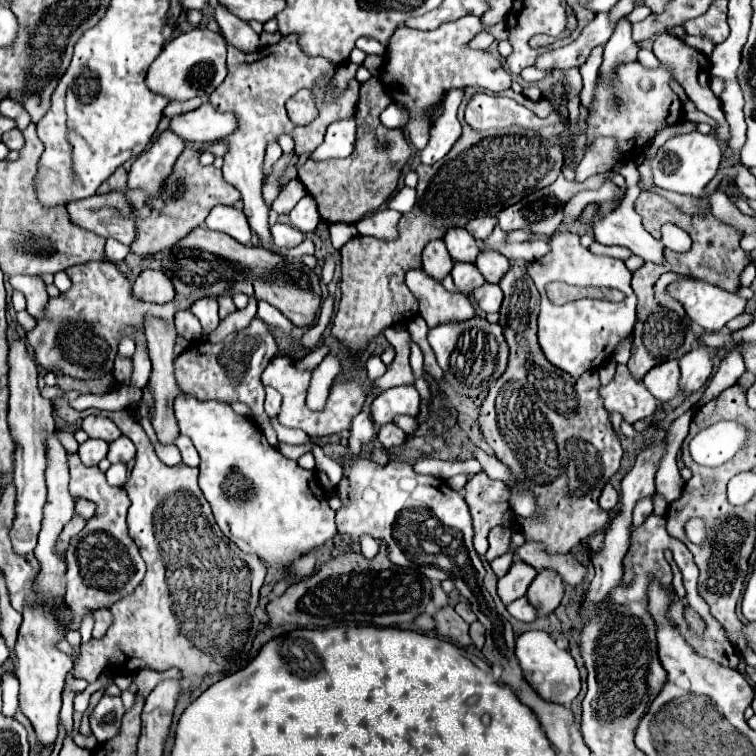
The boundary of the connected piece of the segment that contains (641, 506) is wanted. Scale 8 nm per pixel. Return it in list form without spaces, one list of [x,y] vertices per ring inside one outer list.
[[[653,496],[643,498],[640,502],[638,502],[638,506],[634,508],[634,526],[644,524],[644,520],[653,513],[653,506]]]

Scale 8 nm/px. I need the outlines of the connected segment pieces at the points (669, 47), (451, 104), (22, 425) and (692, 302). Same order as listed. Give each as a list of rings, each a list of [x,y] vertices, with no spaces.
[[[666,32],[656,38],[656,42],[654,42],[654,56],[656,56],[660,62],[664,62],[664,64],[668,64],[668,66],[672,68],[672,74],[674,74],[676,82],[686,90],[688,98],[696,104],[696,108],[702,110],[704,114],[708,114],[710,118],[714,118],[714,120],[720,122],[720,126],[716,128],[716,136],[718,136],[720,140],[728,140],[728,124],[726,124],[726,120],[724,120],[724,112],[722,112],[722,108],[720,108],[720,100],[712,94],[710,84],[708,84],[708,80],[710,80],[710,74],[708,74],[708,68],[710,68],[708,58],[706,58],[704,54],[700,54],[698,50],[686,46],[682,40],[678,40],[678,38],[674,38],[674,36],[668,36]]]
[[[452,90],[444,98],[444,112],[438,116],[430,131],[430,140],[420,152],[421,162],[435,164],[448,154],[462,134],[462,124],[456,118],[456,110],[462,102],[464,90]]]
[[[22,340],[10,344],[8,352],[8,382],[10,382],[10,408],[8,408],[8,422],[12,426],[12,436],[16,440],[16,466],[14,466],[14,486],[16,486],[16,516],[10,532],[12,548],[16,556],[28,556],[36,548],[36,538],[40,532],[44,504],[46,504],[46,484],[44,484],[44,436],[46,432],[54,430],[54,406],[50,400],[42,398],[36,380],[38,370],[34,358],[26,352]]]
[[[698,278],[676,280],[668,286],[668,292],[684,306],[690,320],[706,332],[718,332],[746,308],[744,298]]]

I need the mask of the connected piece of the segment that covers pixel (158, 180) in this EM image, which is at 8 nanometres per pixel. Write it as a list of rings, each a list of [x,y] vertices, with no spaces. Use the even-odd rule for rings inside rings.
[[[164,130],[158,140],[134,160],[128,172],[128,188],[142,188],[150,196],[156,196],[184,146],[186,142],[182,142],[180,136],[174,136],[172,130]]]

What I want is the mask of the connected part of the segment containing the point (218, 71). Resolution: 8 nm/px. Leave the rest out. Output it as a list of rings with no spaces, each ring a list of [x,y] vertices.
[[[194,28],[170,40],[160,56],[150,64],[146,84],[152,92],[168,100],[190,100],[194,96],[210,96],[226,78],[226,40],[220,32]]]

